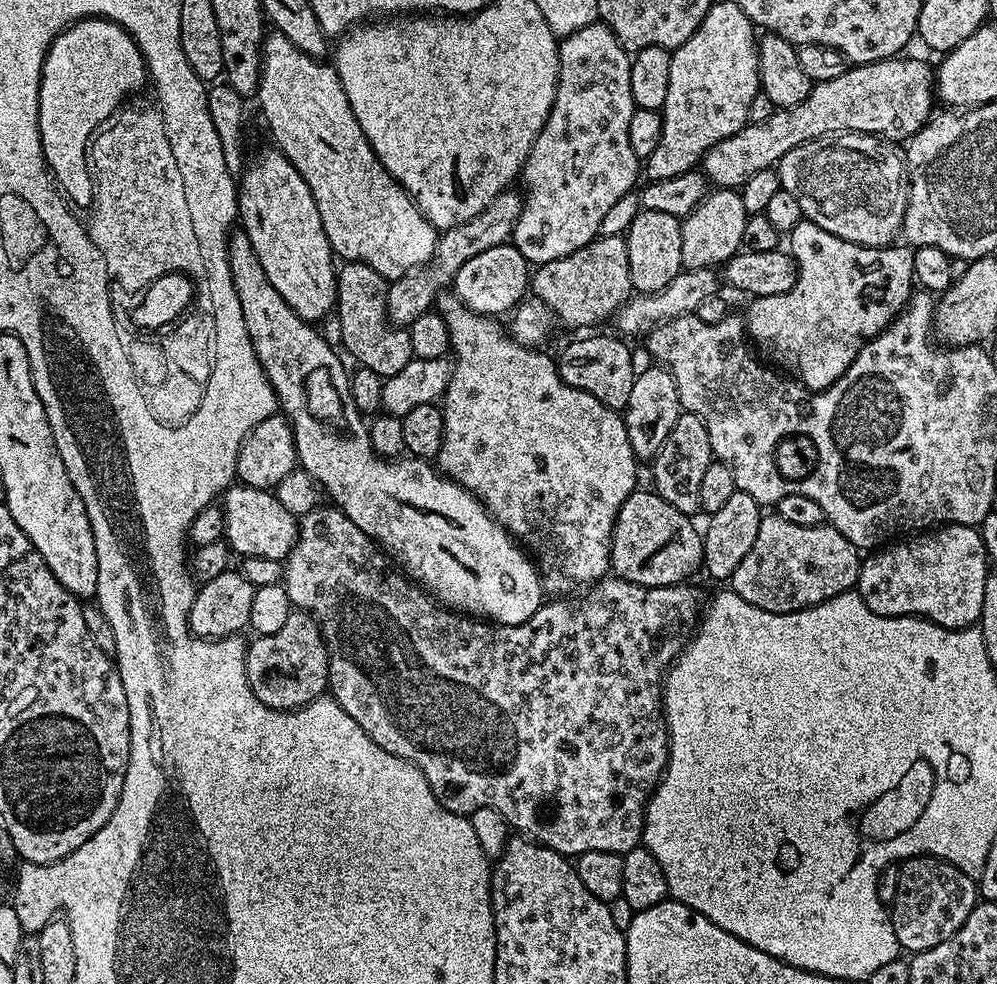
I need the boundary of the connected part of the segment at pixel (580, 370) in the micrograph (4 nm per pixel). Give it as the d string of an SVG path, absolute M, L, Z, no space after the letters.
M584 334L581 340L572 340L558 355L558 367L560 369L560 377L564 384L574 386L578 390L586 390L586 394L594 394L594 398L598 398L598 402L602 402L606 406L617 410L623 410L628 406L630 398L630 390L632 384L636 381L637 372L634 370L634 362L632 361L632 348L624 345L625 341L619 335L612 336L592 336L596 334Z

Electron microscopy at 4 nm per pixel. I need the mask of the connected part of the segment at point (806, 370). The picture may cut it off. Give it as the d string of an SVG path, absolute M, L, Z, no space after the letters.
M801 219L800 224L792 228L790 239L790 254L800 269L798 282L794 282L794 286L786 294L757 296L749 303L752 305L748 308L748 316L746 315L746 336L765 361L771 362L815 394L838 382L838 378L846 374L864 345L879 332L885 332L888 325L907 308L914 295L913 249L908 246L862 246L838 238L822 230L822 226L818 226L813 220L805 219Z

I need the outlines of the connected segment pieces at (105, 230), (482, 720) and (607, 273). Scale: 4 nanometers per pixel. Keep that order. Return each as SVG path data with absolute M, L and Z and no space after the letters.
M121 107L112 113L109 120L100 125L94 139L90 144L90 171L92 174L92 228L90 224L90 238L95 242L97 250L102 254L105 269L110 273L110 280L117 284L124 292L136 292L148 287L158 278L168 276L171 272L182 272L189 278L200 278L204 275L202 266L202 250L198 238L194 238L194 222L192 221L192 207L186 202L186 190L184 189L184 176L178 174L178 162L176 152L170 150L168 135L164 133L163 119L155 107L152 108L128 108Z
M335 506L315 508L302 517L298 524L296 545L288 559L283 561L283 566L282 583L293 609L308 613L324 633L324 644L328 647L331 699L336 700L338 706L342 706L342 710L346 710L346 714L350 714L350 718L354 718L354 722L358 722L358 726L362 726L365 734L382 750L402 756L422 770L426 782L430 782L430 790L446 810L468 816L475 808L493 808L502 814L502 818L506 818L517 833L569 858L590 850L625 854L641 847L644 812L668 766L670 751L662 703L664 678L674 660L674 651L668 645L668 624L695 625L701 619L706 608L706 596L704 600L703 590L695 588L695 583L672 584L669 588L643 588L612 574L591 585L583 593L584 601L577 608L571 608L567 599L552 598L541 603L538 611L526 618L526 622L493 624L441 606L407 575L397 571L374 541L358 530L358 526L354 526L354 522L350 522L350 518L346 518L346 514Z
M600 236L566 258L539 265L531 273L530 292L568 328L592 330L603 320L611 321L634 292L624 236Z

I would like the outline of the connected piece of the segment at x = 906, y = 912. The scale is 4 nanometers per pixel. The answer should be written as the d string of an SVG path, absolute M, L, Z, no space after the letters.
M911 856L899 865L899 869L898 894L890 906L894 934L905 953L925 952L930 950L930 946L938 946L938 942L946 942L946 938L953 936L966 922L978 903L978 884L973 877L955 868L950 861L940 860L936 856Z

